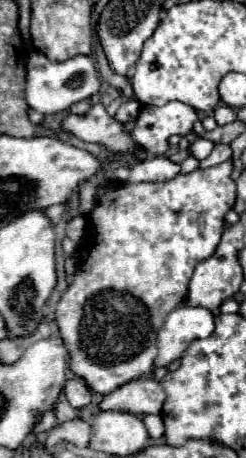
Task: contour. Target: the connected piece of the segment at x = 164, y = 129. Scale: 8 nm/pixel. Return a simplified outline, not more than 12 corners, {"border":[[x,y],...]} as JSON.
{"border":[[171,101],[141,109],[135,143],[163,155],[171,135],[187,135],[197,111]]}

